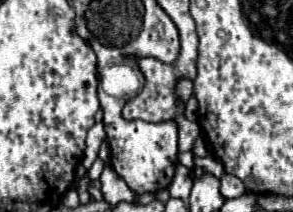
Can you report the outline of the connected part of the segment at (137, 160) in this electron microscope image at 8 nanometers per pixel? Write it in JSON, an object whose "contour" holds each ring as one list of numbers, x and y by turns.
{"contour":[[99,91,99,103,103,109,103,123,105,123,105,131,107,131,107,143,111,147,111,167,115,169,115,173,131,187,131,191,135,193,157,193,159,189,167,189,173,173,175,173,175,165,177,165,177,125,171,121,165,123,145,123,141,119,123,119,121,110,123,105,133,97,121,97,121,101,117,101,117,97,111,97,105,91]]}

